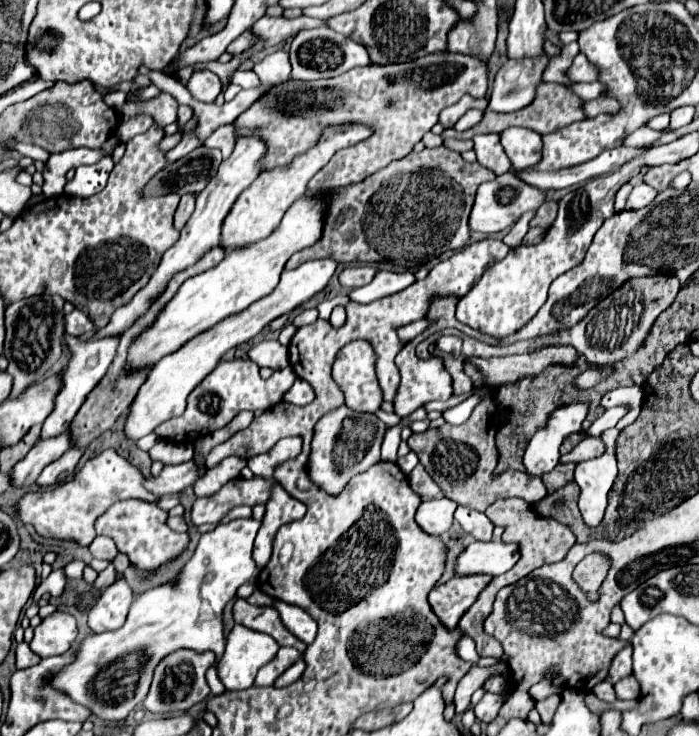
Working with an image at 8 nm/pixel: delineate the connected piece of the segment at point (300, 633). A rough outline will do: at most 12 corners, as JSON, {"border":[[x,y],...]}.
{"border":[[274,601],[286,629],[308,645],[318,623],[304,609]]}

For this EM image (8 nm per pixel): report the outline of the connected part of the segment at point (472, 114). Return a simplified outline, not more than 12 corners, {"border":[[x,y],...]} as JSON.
{"border":[[468,109],[454,125],[456,131],[466,131],[482,119],[484,111]]}

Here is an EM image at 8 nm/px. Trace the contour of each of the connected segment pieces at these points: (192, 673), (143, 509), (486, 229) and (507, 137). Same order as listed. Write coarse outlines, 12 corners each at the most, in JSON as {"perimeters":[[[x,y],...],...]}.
{"perimeters":[[[178,649],[154,669],[152,713],[186,711],[210,693],[214,653]],[[118,501],[96,521],[134,565],[156,569],[180,555],[188,535],[168,513]],[[516,171],[482,183],[470,229],[500,233],[546,191],[526,185]],[[526,127],[502,131],[500,139],[514,169],[540,161],[542,139]]]}

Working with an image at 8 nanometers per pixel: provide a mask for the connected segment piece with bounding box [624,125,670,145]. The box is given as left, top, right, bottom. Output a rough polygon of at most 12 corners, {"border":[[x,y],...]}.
{"border":[[648,125],[628,135],[624,145],[652,145],[670,129],[654,131]]}

